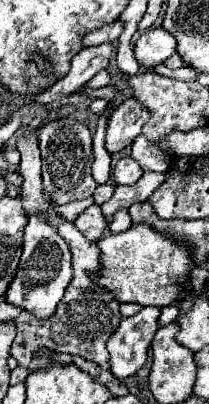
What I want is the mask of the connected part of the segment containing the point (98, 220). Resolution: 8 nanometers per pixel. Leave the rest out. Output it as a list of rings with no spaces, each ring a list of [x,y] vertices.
[[[92,204],[90,208],[86,208],[86,212],[82,212],[78,216],[78,220],[74,222],[76,228],[88,238],[88,240],[98,240],[106,228],[106,218],[102,216],[102,210],[98,204]]]

